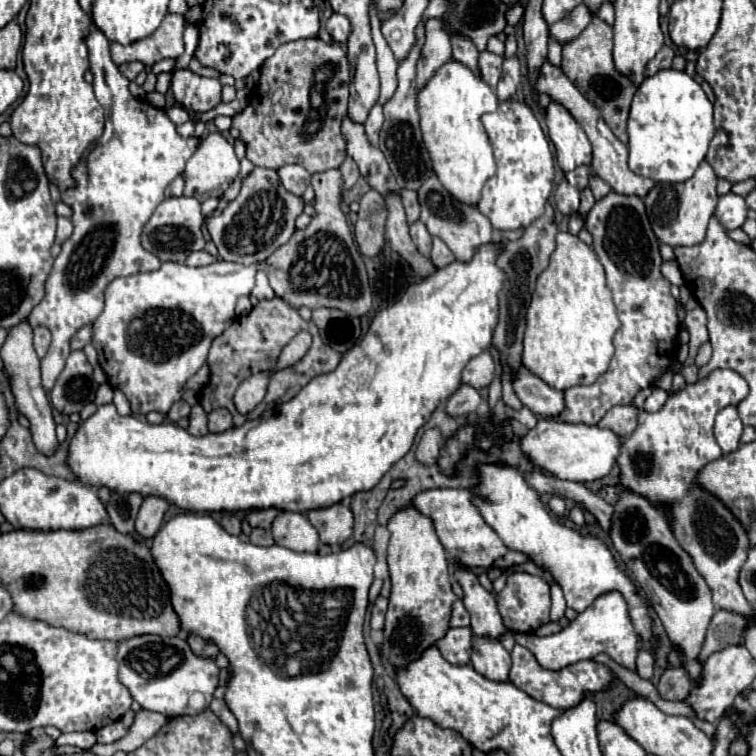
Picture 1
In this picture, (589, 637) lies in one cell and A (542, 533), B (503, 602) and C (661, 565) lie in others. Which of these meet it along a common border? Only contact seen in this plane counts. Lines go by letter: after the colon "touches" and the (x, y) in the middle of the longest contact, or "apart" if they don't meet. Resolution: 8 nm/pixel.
A: touches (625, 600)
B: touches (524, 633)
C: apart

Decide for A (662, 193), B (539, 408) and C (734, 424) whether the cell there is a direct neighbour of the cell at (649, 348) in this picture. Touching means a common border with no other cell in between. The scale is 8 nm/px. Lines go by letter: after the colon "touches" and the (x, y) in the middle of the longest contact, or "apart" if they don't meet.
A: touches (650, 222)
B: touches (564, 403)
C: apart

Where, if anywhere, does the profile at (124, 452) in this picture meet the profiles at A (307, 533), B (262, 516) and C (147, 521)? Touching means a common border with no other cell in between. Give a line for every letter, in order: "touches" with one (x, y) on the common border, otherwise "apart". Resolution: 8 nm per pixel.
A: touches (294, 511)
B: touches (263, 508)
C: touches (158, 496)

